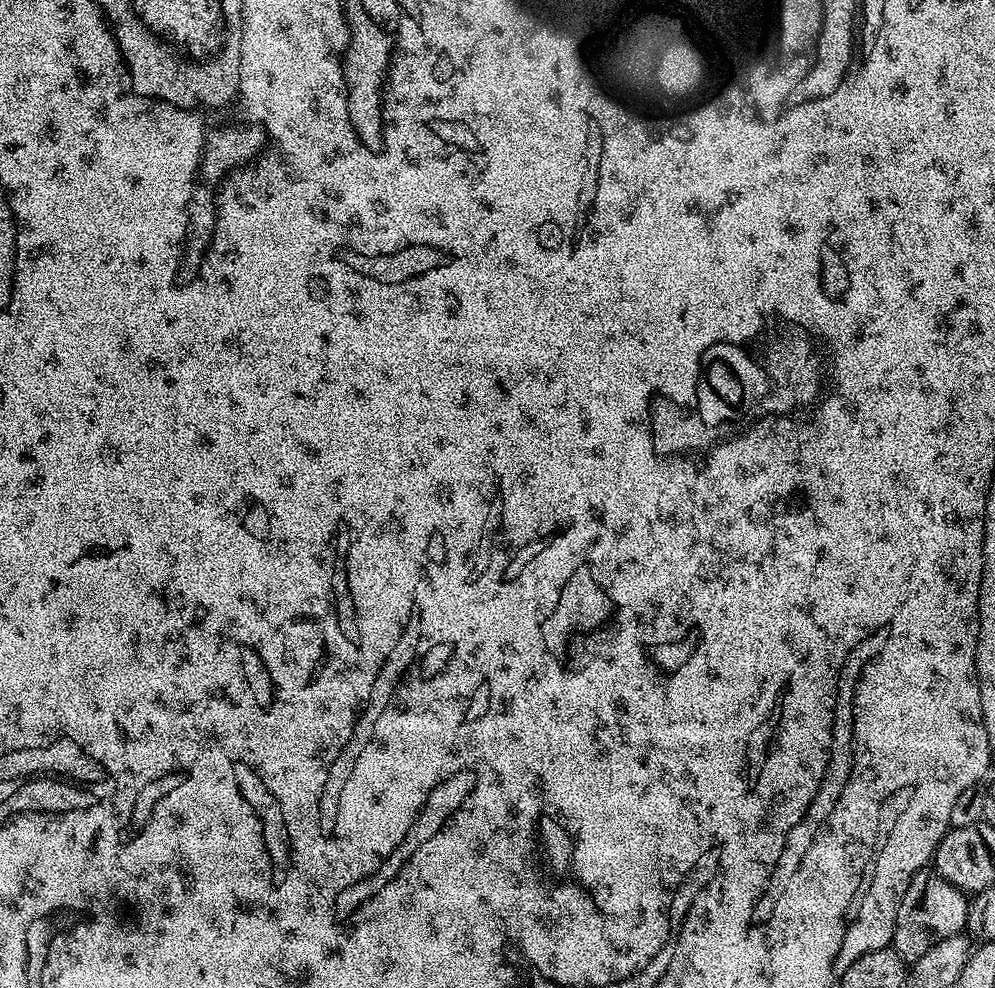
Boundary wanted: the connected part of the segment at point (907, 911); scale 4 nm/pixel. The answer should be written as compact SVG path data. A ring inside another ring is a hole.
M935 871L917 872L916 877L906 886L900 898L900 909L896 915L896 929L892 935L891 947L904 960L905 965L914 963L922 954L944 938L959 936L968 926L970 900Z

